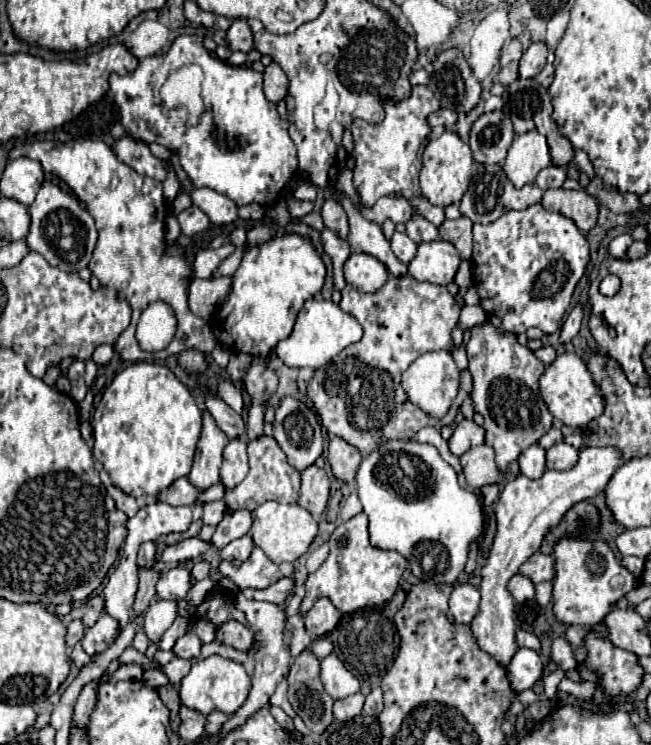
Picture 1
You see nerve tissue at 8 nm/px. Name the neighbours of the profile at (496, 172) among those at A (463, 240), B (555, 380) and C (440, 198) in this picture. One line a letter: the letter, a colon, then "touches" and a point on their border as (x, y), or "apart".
A: touches (467, 218)
B: apart
C: touches (469, 183)

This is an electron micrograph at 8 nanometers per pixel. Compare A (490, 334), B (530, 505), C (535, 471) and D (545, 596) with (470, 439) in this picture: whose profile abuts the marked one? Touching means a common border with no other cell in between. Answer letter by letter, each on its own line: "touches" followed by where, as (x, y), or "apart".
A: touches (484, 434)
B: apart
C: apart
D: apart

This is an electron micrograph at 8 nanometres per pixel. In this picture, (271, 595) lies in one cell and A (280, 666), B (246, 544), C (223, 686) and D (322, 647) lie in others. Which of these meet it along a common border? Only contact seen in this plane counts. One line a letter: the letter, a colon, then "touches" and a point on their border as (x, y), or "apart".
A: touches (259, 600)
B: apart
C: apart
D: apart

